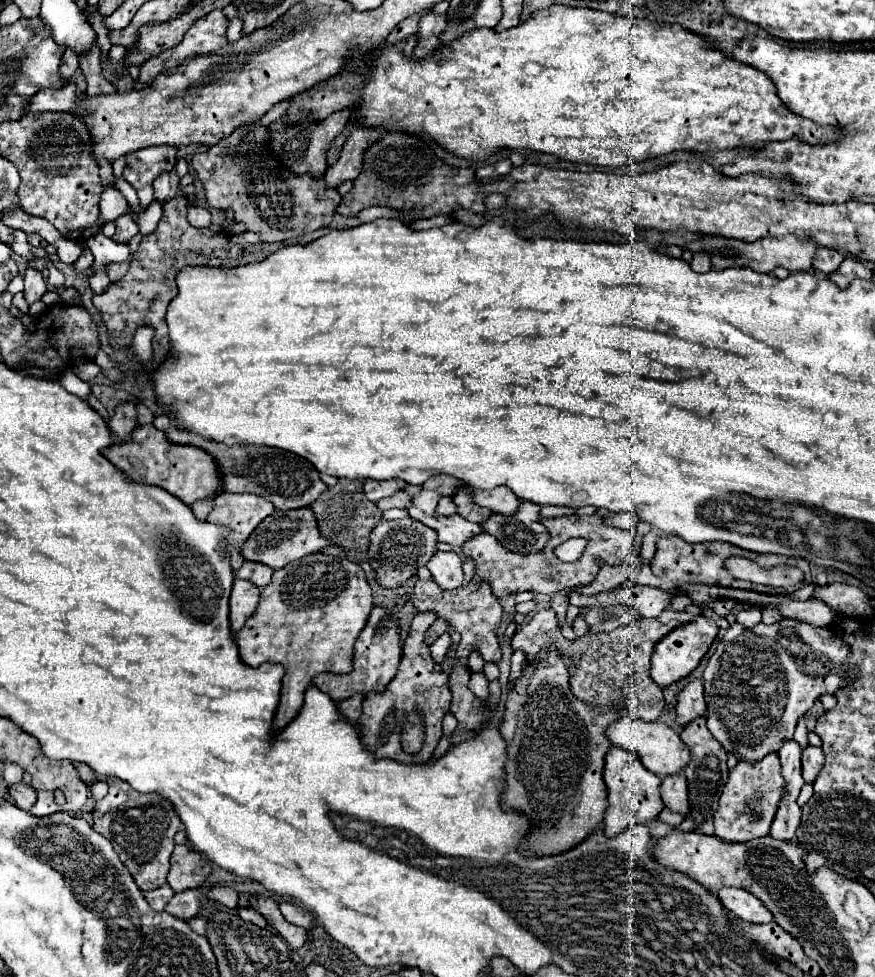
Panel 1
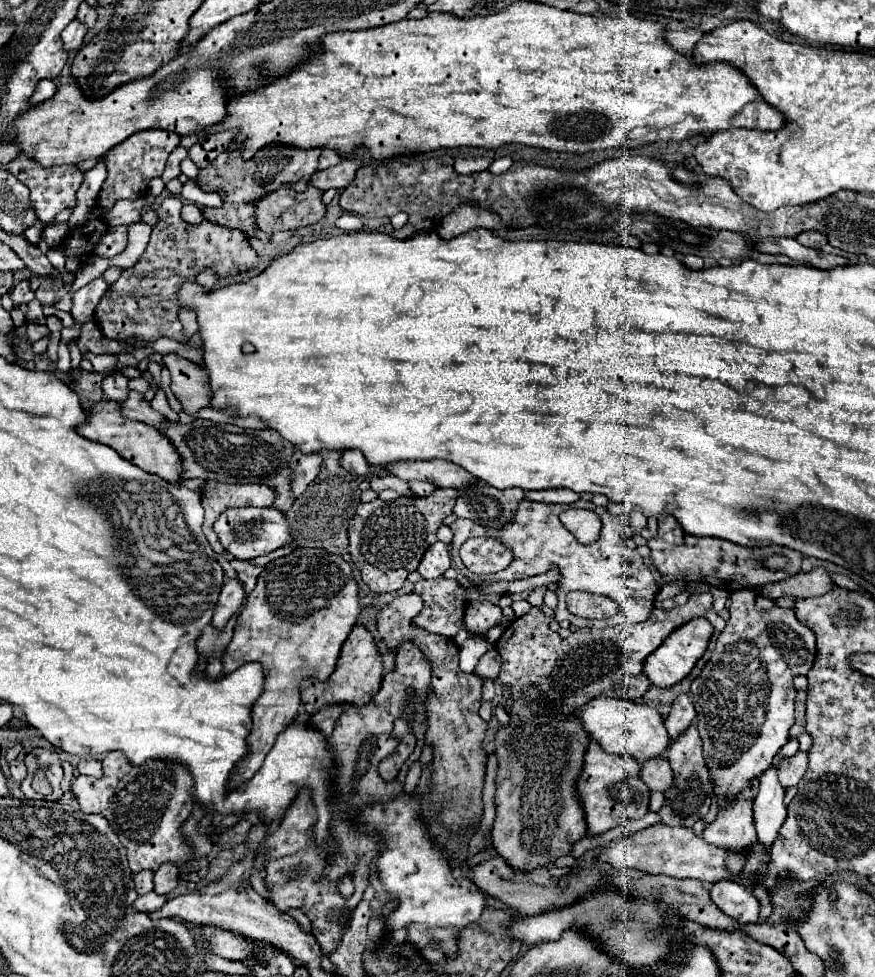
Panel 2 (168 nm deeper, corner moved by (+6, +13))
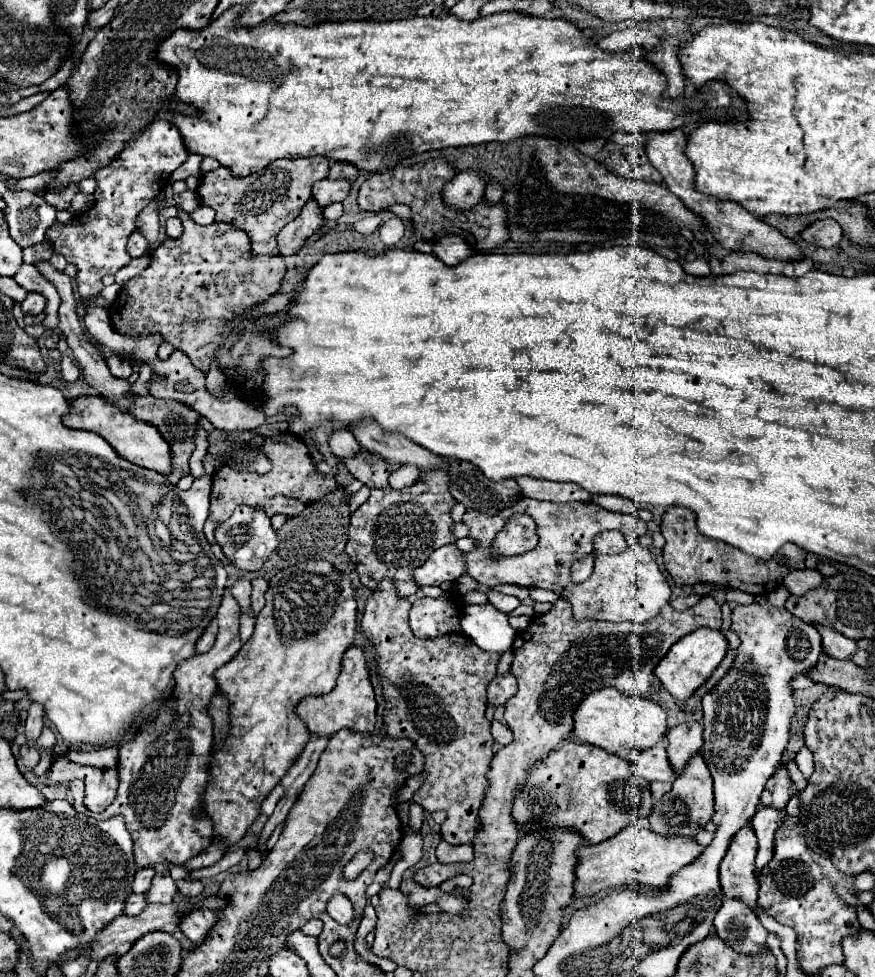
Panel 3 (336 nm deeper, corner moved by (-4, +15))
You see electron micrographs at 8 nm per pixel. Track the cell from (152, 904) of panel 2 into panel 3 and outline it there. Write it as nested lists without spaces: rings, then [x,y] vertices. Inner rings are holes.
[[[142,893],[142,895],[130,895],[128,897],[128,901],[126,901],[126,907],[124,907],[124,913],[126,915],[136,915],[136,913],[140,913],[140,909],[144,909],[146,907],[146,895]]]

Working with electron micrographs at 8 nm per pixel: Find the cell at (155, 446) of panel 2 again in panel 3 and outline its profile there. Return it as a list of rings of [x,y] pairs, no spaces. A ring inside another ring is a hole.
[[[80,395],[70,403],[70,411],[62,417],[62,423],[72,429],[82,429],[82,431],[92,431],[104,437],[112,449],[122,457],[132,461],[134,465],[158,471],[162,475],[168,475],[168,469],[172,469],[172,455],[168,453],[168,443],[152,429],[152,425],[144,425],[144,421],[136,421],[130,413],[122,413],[118,407],[112,403],[104,401],[104,397],[86,397]]]

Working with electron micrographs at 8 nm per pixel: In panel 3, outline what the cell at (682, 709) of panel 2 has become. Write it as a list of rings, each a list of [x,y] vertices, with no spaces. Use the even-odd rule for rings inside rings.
[[[682,723],[668,731],[668,761],[674,773],[680,773],[692,755],[702,749],[702,725],[700,723]]]

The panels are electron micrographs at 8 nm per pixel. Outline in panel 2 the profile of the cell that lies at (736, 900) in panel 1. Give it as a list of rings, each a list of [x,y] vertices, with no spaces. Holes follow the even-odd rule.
[[[720,881],[710,887],[712,901],[730,917],[742,923],[756,923],[760,917],[760,903],[748,887],[736,881]]]

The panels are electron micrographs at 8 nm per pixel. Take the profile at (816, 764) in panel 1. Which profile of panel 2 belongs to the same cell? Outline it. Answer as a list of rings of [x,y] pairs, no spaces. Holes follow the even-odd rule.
[[[798,751],[792,757],[782,759],[782,763],[778,765],[778,777],[782,779],[782,787],[792,787],[798,785],[800,779],[804,777],[808,769],[808,753],[806,751]]]

